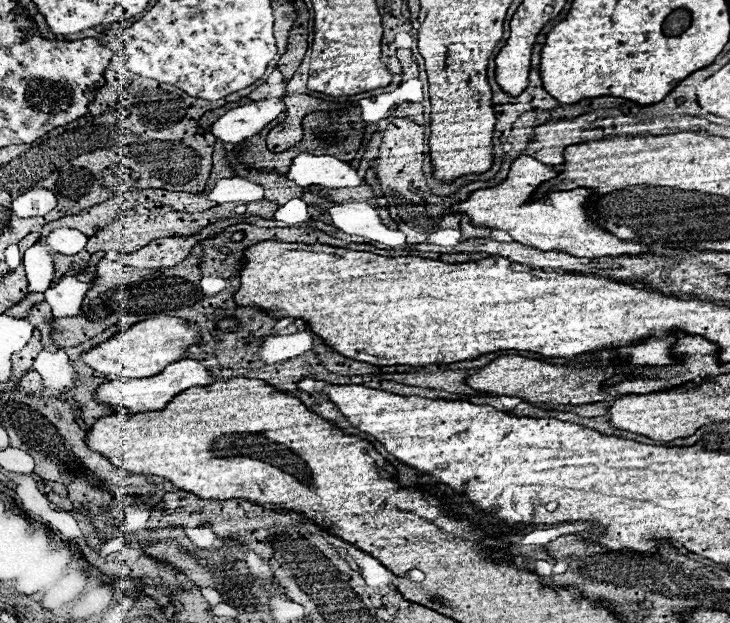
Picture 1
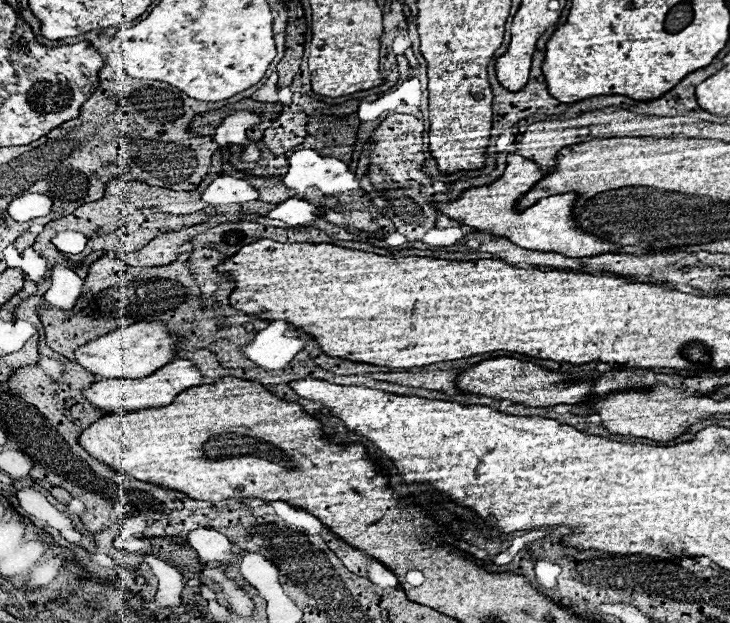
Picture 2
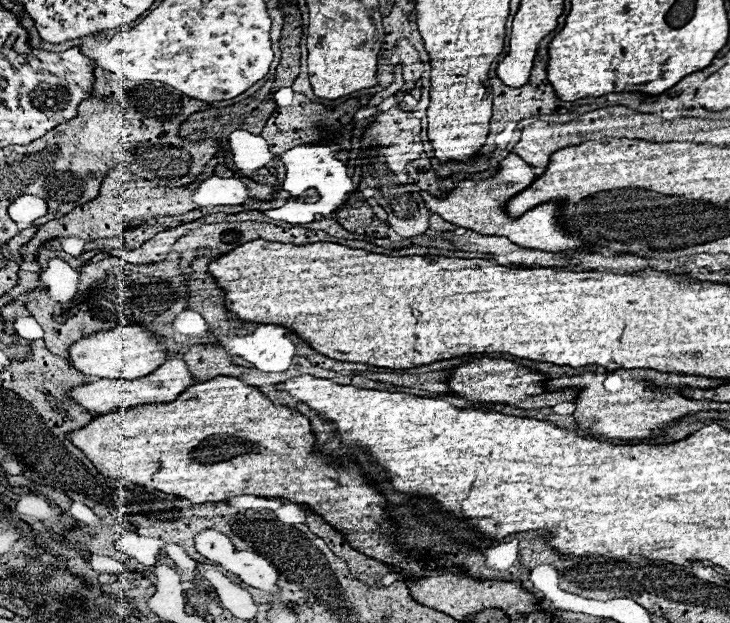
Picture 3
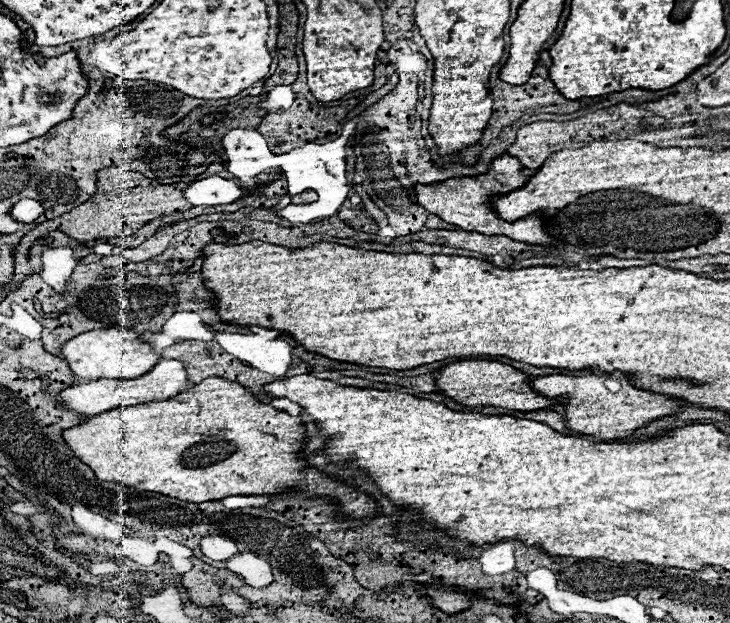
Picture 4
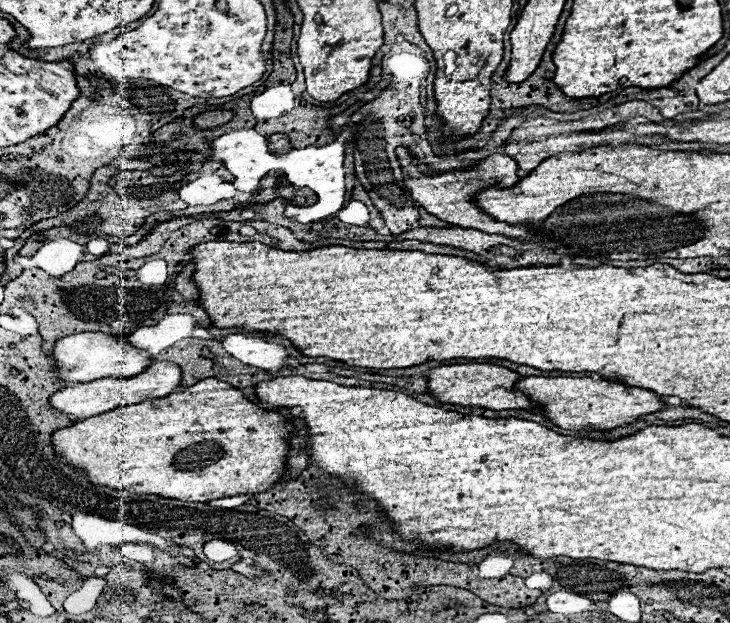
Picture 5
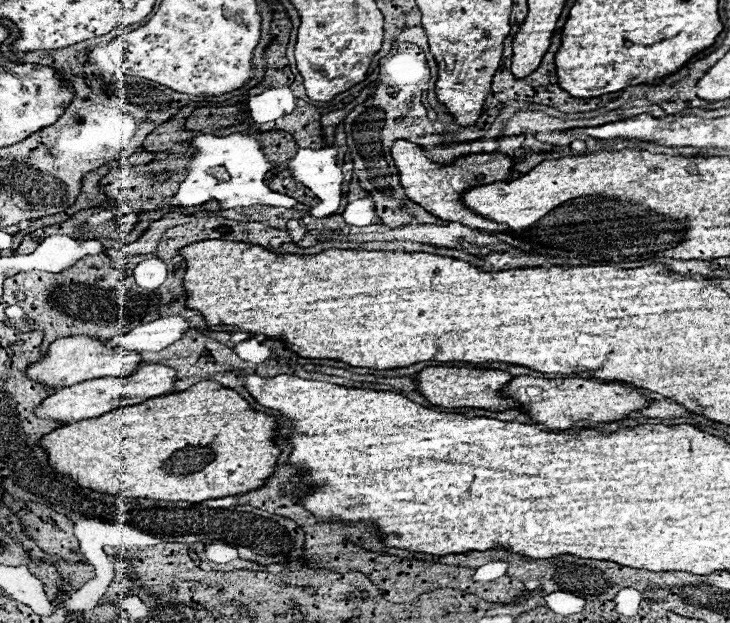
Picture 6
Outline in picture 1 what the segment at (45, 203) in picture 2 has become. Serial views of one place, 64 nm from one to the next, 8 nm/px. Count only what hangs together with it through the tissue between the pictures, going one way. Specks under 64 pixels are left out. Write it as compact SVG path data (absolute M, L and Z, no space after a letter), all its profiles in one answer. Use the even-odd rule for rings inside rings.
M32 188L24 194L20 194L14 202L12 202L12 210L14 214L22 216L22 218L32 218L32 216L44 216L46 212L50 212L56 206L58 198L54 194L54 190L48 188Z

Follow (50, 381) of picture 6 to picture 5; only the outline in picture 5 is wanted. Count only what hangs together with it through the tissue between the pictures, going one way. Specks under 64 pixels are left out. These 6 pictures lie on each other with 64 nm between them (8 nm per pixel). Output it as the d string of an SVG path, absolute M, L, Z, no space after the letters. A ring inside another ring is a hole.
M80 332L74 336L66 336L56 342L52 356L58 362L60 378L68 384L92 382L100 378L130 378L142 374L152 364L152 356L146 350L134 348L128 342L128 336L104 332Z

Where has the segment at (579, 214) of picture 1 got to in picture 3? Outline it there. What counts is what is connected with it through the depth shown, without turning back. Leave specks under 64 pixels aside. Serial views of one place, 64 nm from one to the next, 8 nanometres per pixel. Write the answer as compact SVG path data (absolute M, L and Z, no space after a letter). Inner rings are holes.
M508 154L502 164L500 170L488 178L488 180L480 180L478 184L474 180L462 180L456 184L456 188L444 198L434 198L428 192L422 192L422 198L426 202L426 208L430 208L430 212L440 214L444 220L486 234L486 236L506 236L510 238L510 242L522 246L522 248L532 248L532 250L544 250L544 252L590 252L590 242L580 240L570 236L562 224L560 224L560 212L562 212L562 202L560 200L550 200L544 202L540 206L534 206L532 210L528 210L526 214L522 214L520 218L510 218L506 212L506 204L510 198L514 198L516 194L520 194L522 190L526 190L536 178L538 178L538 170L532 168L530 164L526 164L520 156L516 154Z

